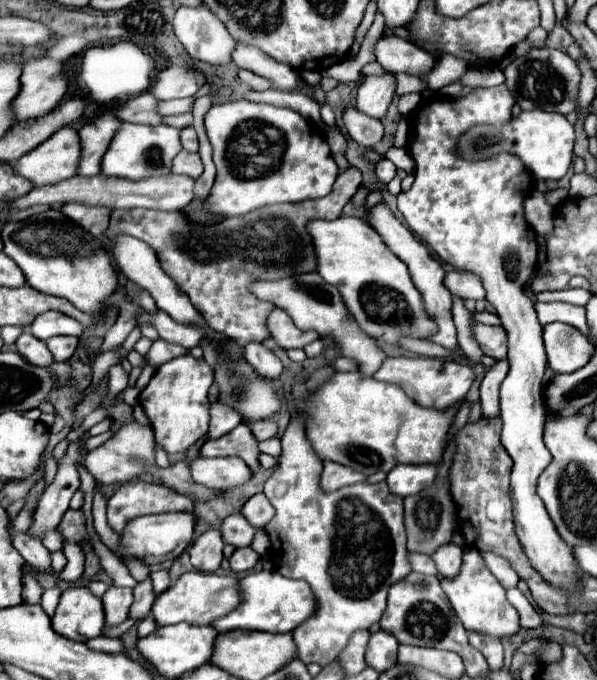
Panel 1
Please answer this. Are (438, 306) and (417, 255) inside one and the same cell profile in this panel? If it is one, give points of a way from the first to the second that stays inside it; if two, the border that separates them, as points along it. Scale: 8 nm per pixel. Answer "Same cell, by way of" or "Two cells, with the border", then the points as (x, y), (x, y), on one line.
Same cell, by way of (440, 305)

